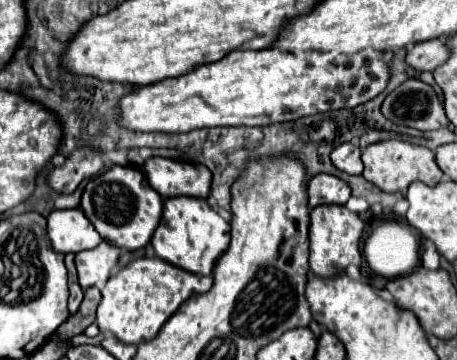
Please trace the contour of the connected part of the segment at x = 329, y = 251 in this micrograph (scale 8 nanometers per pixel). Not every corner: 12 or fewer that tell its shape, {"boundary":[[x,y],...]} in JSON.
{"boundary":[[345,205],[309,211],[309,267],[361,265],[363,221]]}

